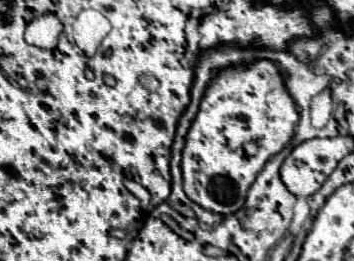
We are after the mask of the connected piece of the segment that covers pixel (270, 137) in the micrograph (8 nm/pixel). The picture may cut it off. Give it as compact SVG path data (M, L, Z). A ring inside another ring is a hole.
M256 61L220 71L206 89L200 111L186 135L182 151L184 193L208 211L234 215L244 207L246 193L264 163L291 142L298 119L284 77L272 61ZM250 141L257 143L258 153L246 157L242 147Z

